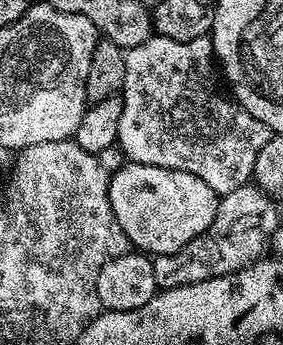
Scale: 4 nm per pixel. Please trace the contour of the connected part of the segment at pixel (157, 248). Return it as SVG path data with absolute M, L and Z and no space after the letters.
M127 161L110 174L110 179L107 194L113 215L117 215L128 242L148 255L172 253L185 247L185 243L204 233L217 215L220 194L192 173Z

